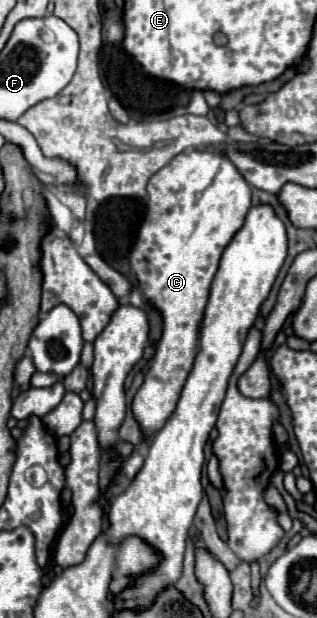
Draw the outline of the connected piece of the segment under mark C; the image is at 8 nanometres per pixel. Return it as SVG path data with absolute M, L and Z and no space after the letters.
M185 150L149 182L147 216L139 228L135 250L131 252L131 270L145 298L161 310L163 316L163 334L157 342L157 352L131 404L147 446L177 406L197 354L199 324L203 320L213 276L225 246L243 226L249 208L251 186L227 158L225 150Z

